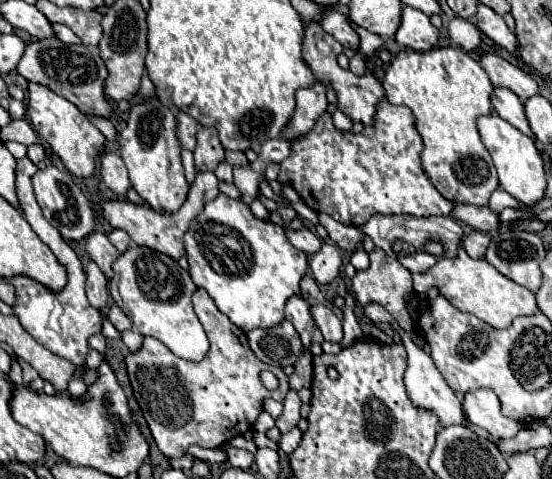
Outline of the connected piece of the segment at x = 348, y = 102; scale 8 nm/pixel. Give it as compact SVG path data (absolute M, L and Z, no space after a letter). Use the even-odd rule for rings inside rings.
M311 22L305 26L305 38L303 38L303 62L311 68L311 72L317 76L319 82L325 82L325 86L333 88L335 94L337 94L337 108L347 114L353 122L361 122L363 126L371 126L373 124L373 118L377 114L377 102L381 102L381 98L385 98L385 90L381 86L379 80L375 80L371 74L369 76L355 76L351 70L345 70L337 64L337 56L341 54L341 44L329 36L327 32L323 32L323 28L317 24L317 22ZM317 38L323 38L329 46L331 46L331 54L329 56L323 56L315 42Z

